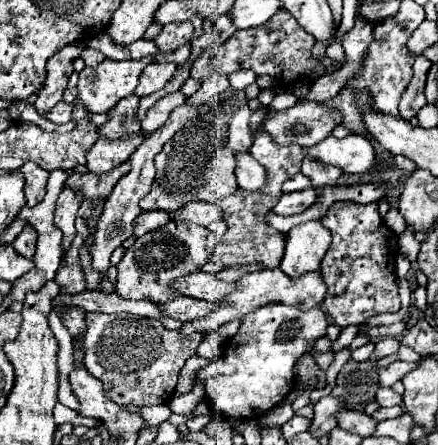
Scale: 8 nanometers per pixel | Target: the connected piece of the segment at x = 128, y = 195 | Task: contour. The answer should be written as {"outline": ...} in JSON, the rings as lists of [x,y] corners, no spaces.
{"outline":[[[187,102],[179,108],[175,108],[169,116],[169,120],[163,124],[163,128],[155,130],[153,134],[145,136],[143,144],[131,154],[129,158],[129,164],[131,164],[131,170],[127,176],[123,176],[117,186],[113,188],[111,196],[105,200],[105,210],[103,210],[103,216],[99,218],[99,224],[97,224],[97,232],[95,232],[95,240],[93,240],[93,246],[91,246],[91,260],[93,260],[93,268],[99,270],[101,274],[107,274],[107,268],[109,268],[109,258],[113,254],[113,250],[117,246],[121,246],[131,234],[133,234],[133,220],[141,214],[141,208],[139,208],[139,200],[145,198],[151,190],[151,184],[153,184],[153,178],[155,178],[155,164],[153,164],[153,158],[161,152],[163,144],[167,140],[171,140],[175,136],[175,132],[179,132],[191,118],[197,116],[197,108],[191,108]]]}

